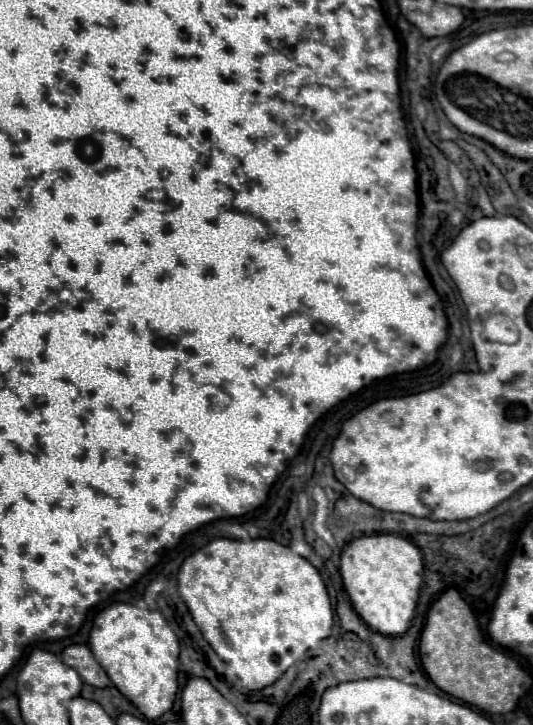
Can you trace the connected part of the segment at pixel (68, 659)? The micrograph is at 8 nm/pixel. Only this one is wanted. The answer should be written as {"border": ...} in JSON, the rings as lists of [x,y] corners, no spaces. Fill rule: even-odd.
{"border":[[[74,644],[74,646],[68,646],[64,652],[62,652],[62,660],[78,670],[80,678],[90,684],[90,686],[96,686],[96,688],[106,688],[110,684],[110,678],[106,676],[106,672],[102,670],[102,666],[98,666],[96,658],[92,656],[90,648],[88,646],[82,646],[82,644]]]}

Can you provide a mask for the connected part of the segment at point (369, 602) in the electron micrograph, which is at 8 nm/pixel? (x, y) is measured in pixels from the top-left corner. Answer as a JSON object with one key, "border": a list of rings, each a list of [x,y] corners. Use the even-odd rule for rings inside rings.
{"border":[[[372,534],[352,540],[340,558],[340,574],[358,616],[384,636],[400,636],[410,628],[422,586],[422,552],[396,534]]]}

